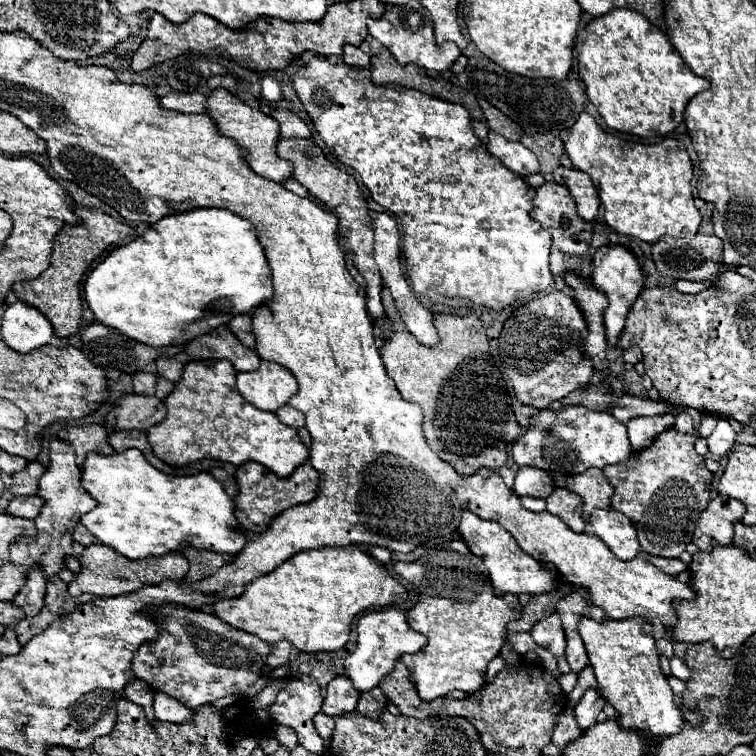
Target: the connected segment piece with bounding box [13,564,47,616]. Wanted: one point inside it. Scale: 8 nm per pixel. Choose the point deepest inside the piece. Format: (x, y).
(30, 598)

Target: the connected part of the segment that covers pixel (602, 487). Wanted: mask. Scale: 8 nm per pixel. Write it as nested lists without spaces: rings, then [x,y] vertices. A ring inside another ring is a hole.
[[[589,468],[577,476],[567,476],[561,472],[549,472],[549,478],[551,478],[553,486],[569,488],[571,492],[581,496],[581,500],[583,500],[581,518],[585,522],[589,522],[589,516],[595,508],[609,508],[611,506],[613,488],[607,484],[607,478],[605,478],[601,468]]]

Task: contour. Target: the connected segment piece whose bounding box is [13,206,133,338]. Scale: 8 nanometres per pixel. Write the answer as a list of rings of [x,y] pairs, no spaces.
[[[75,206],[75,216],[79,216],[81,224],[71,226],[65,224],[63,230],[53,240],[53,252],[51,252],[51,266],[33,280],[23,280],[13,284],[13,292],[21,302],[27,302],[41,310],[47,320],[53,324],[53,330],[59,338],[67,338],[71,334],[77,334],[81,326],[81,294],[79,284],[83,274],[89,270],[89,266],[109,250],[109,246],[119,244],[133,236],[133,228],[97,208],[79,208]]]

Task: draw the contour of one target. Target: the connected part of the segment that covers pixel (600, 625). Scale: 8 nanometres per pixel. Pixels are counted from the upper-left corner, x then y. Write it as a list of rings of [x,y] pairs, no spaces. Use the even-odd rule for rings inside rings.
[[[581,618],[579,634],[595,670],[599,692],[619,712],[619,722],[625,728],[641,730],[649,738],[671,736],[683,728],[681,710],[675,706],[675,694],[659,666],[653,628],[645,618],[605,618],[601,622],[593,618]]]

